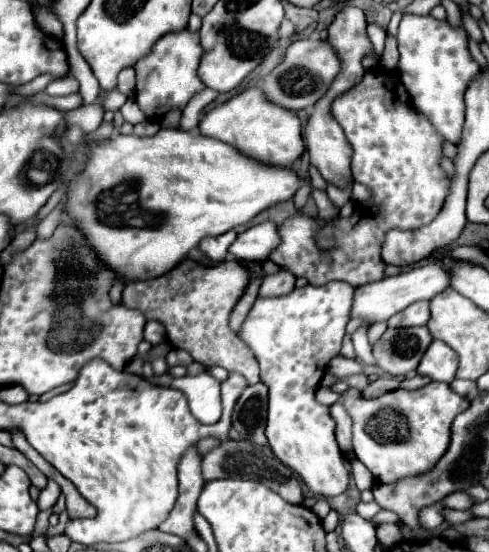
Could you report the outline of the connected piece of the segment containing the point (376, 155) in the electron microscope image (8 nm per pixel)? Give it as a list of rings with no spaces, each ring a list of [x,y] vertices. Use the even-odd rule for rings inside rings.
[[[382,69],[368,71],[360,85],[332,103],[332,115],[352,145],[354,179],[370,187],[372,197],[362,201],[350,217],[338,215],[322,221],[302,211],[294,213],[294,217],[282,223],[282,243],[272,251],[270,259],[280,267],[288,267],[296,277],[306,277],[310,285],[348,281],[360,287],[384,279],[386,263],[380,259],[380,249],[390,229],[418,229],[438,215],[448,193],[448,175],[440,169],[438,159],[434,159],[434,151],[442,155],[442,139],[432,123],[410,103],[408,91],[396,81],[396,75],[386,75]],[[328,223],[334,225],[336,247],[320,249],[316,235]]]

